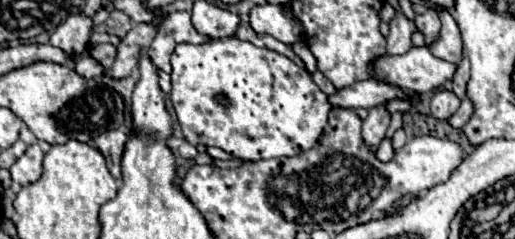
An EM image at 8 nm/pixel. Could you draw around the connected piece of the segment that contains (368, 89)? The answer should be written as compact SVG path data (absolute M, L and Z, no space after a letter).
M362 80L362 82L354 82L348 88L338 90L334 96L328 98L332 106L340 106L340 108L374 108L374 104L384 104L390 100L408 100L412 102L412 106L416 106L420 102L420 94L418 92L406 92L394 84L386 84L380 80Z

